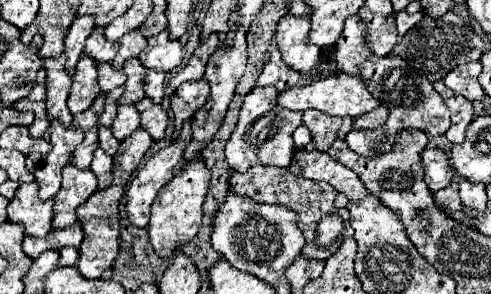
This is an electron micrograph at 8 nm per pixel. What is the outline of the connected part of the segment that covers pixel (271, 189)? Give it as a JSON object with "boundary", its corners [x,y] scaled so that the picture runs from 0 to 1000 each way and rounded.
{"boundary":[[[521,558],[505,585],[497,585],[497,592],[473,585],[468,592],[468,633],[489,667],[505,667],[505,673],[525,680],[525,687],[538,687],[538,694],[566,687],[570,701],[582,701],[595,721],[603,721],[607,728],[607,776],[623,803],[623,837],[615,850],[619,871],[648,878],[648,884],[664,884],[676,857],[684,857],[684,823],[672,844],[656,844],[644,823],[644,769],[656,748],[656,735],[668,735],[668,728],[684,728],[688,721],[688,707],[680,707],[680,673],[684,673],[688,653],[680,639],[672,639],[672,626],[644,619],[644,612],[627,612],[627,605],[615,605],[615,599],[599,599],[599,585],[591,585],[591,571],[525,565]]]}

